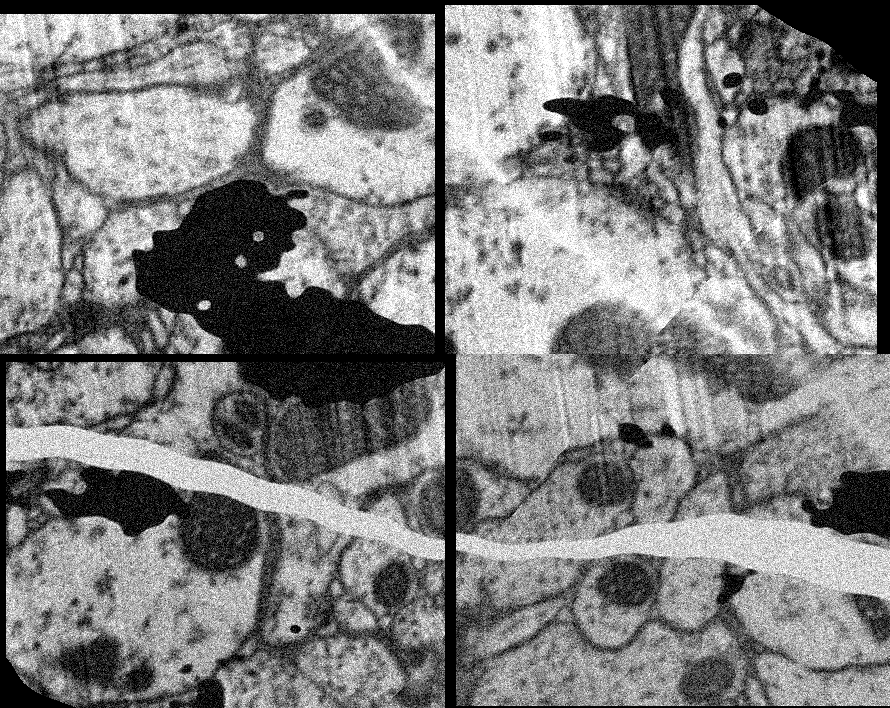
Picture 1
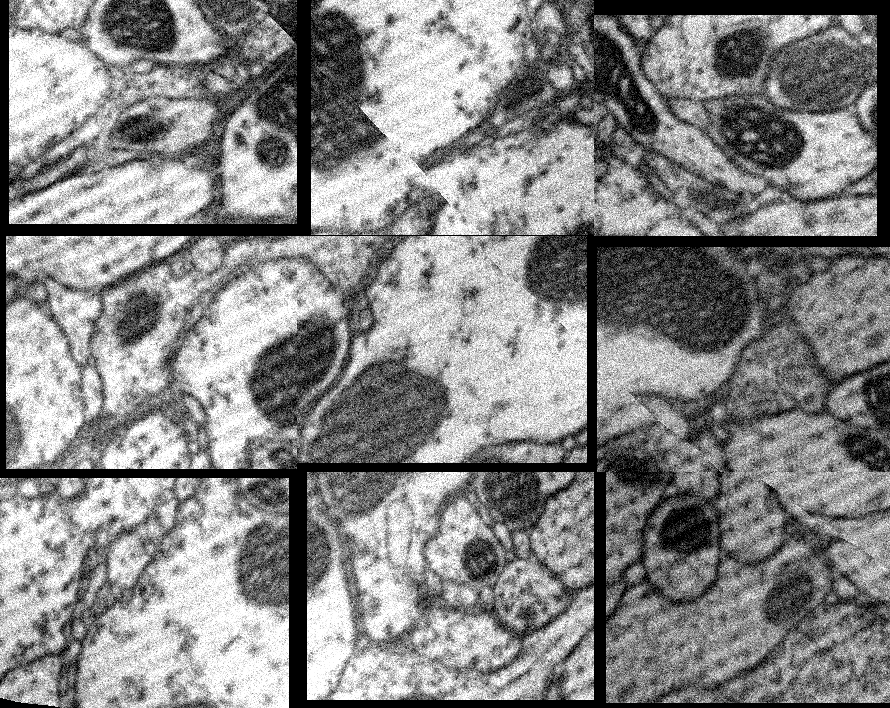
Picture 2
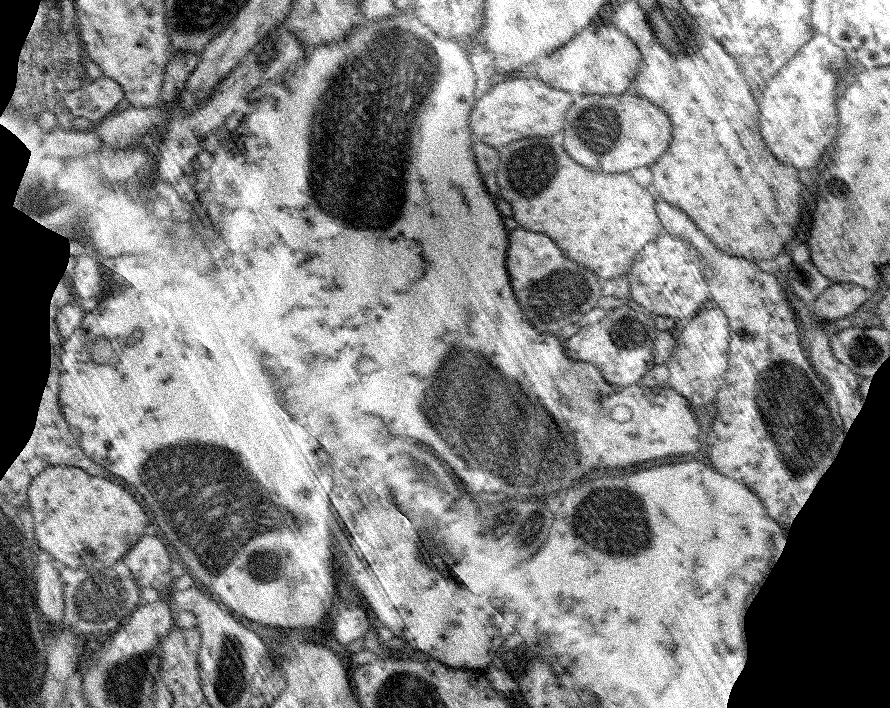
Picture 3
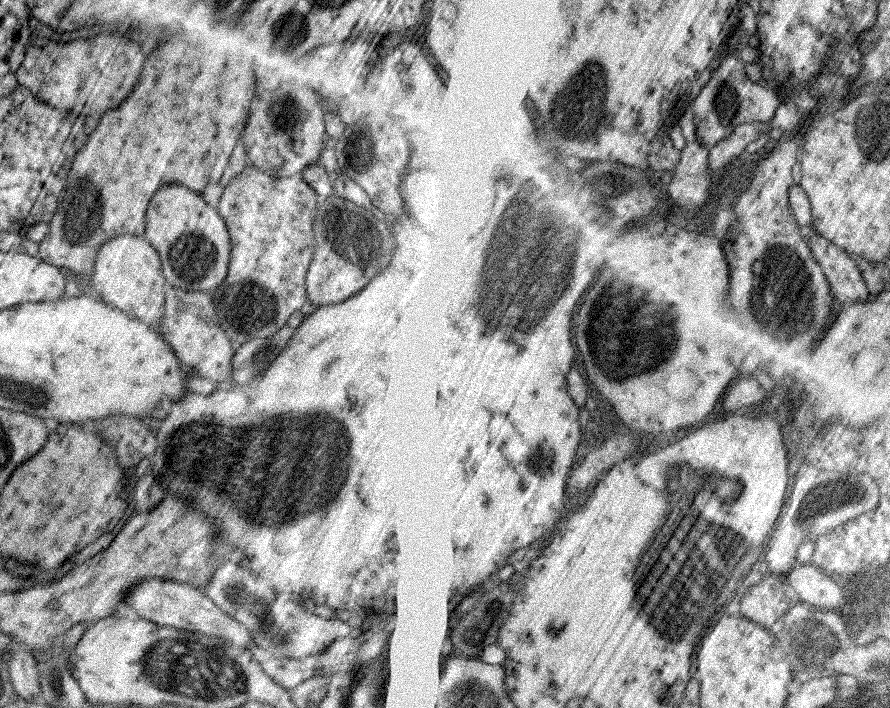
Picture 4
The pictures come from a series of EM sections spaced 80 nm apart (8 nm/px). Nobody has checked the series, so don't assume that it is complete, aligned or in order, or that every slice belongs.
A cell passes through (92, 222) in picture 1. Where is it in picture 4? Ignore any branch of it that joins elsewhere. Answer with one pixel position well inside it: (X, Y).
(841, 274)

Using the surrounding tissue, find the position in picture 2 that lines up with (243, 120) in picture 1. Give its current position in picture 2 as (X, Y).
(208, 167)

